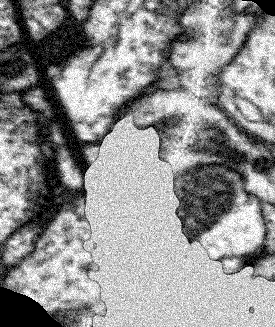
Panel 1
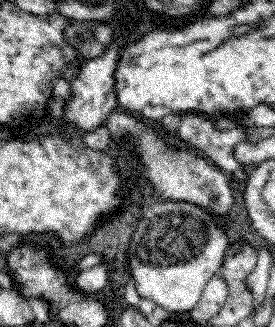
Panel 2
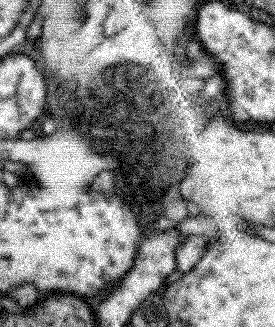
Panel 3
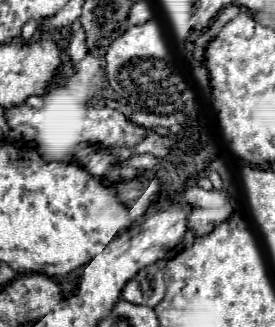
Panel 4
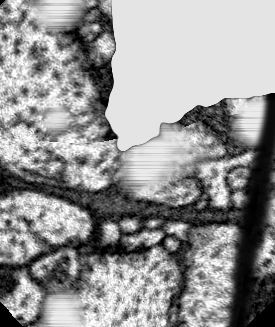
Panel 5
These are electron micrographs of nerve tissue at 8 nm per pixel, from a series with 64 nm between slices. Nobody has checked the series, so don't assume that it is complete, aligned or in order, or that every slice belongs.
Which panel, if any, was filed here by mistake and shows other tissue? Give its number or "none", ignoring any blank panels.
none

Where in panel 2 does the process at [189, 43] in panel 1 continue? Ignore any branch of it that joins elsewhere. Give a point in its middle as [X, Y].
[262, 115]

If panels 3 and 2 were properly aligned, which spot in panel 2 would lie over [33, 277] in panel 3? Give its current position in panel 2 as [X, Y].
[220, 24]

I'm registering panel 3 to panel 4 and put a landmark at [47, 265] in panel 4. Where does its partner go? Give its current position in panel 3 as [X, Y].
[71, 284]

